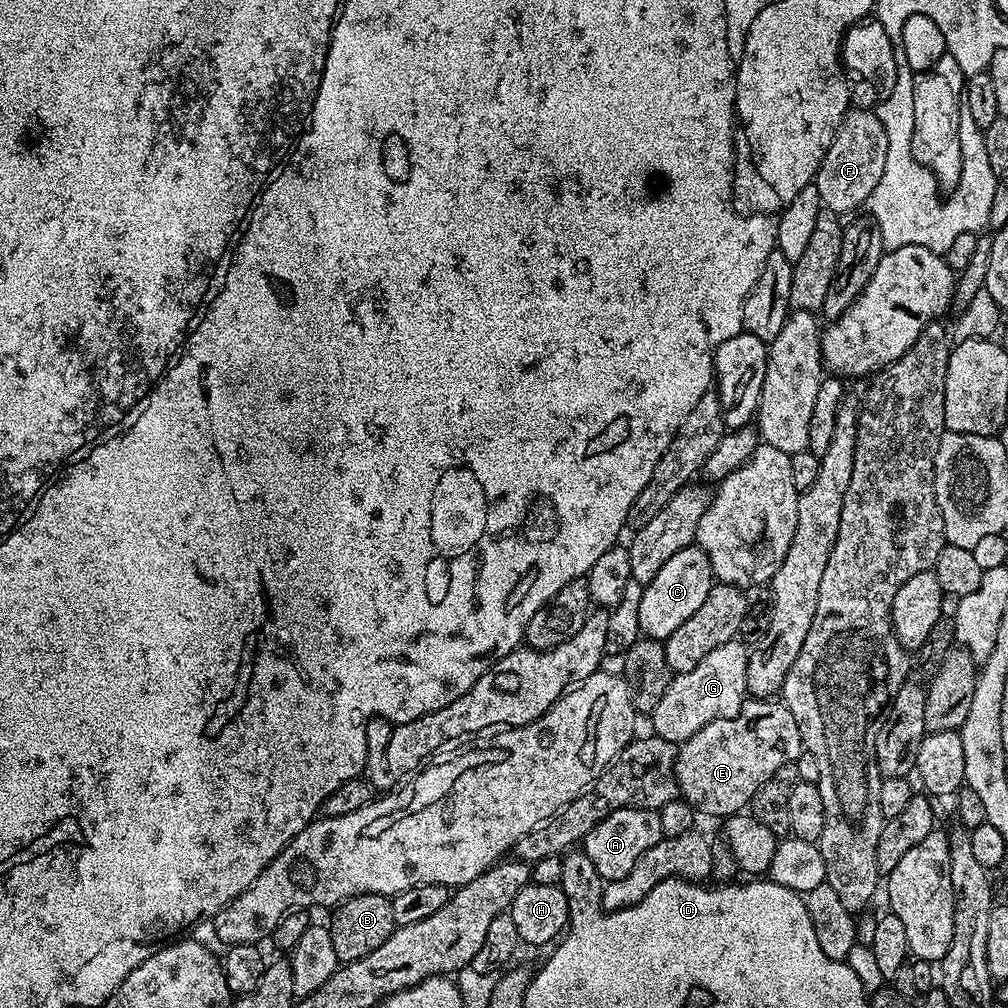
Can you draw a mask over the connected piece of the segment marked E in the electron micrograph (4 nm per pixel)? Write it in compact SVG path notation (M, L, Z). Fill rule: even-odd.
M748 698L734 718L718 718L676 749L676 787L697 813L727 818L743 813L754 794L767 780L773 779L784 763L795 762L802 754L798 722L782 702L772 698Z

